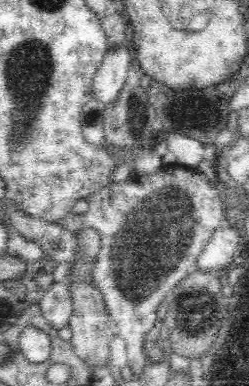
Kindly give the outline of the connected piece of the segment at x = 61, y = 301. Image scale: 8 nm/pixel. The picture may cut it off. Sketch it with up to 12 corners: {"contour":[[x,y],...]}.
{"contour":[[65,281],[39,300],[46,322],[60,331],[73,311]]}

